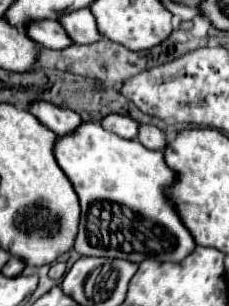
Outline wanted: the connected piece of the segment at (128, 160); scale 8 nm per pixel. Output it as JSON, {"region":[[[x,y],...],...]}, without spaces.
{"region":[[[83,123],[73,135],[57,139],[55,159],[73,183],[75,193],[79,195],[81,223],[79,235],[73,245],[79,255],[127,259],[131,263],[141,263],[145,259],[155,259],[161,263],[179,263],[195,249],[195,241],[189,229],[181,221],[171,197],[165,191],[175,185],[175,171],[167,167],[163,151],[147,149],[137,139],[123,139],[115,133],[105,131],[97,123]]]}

